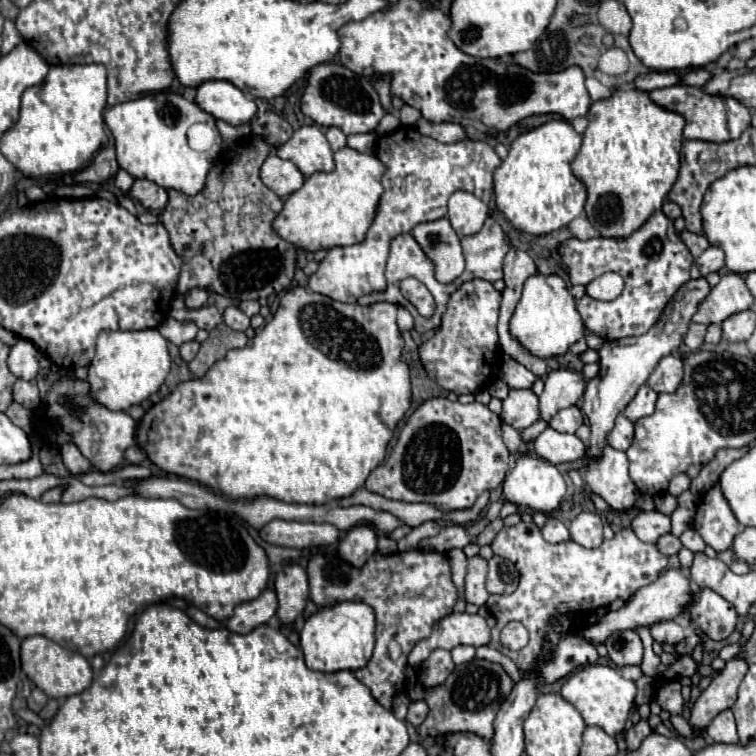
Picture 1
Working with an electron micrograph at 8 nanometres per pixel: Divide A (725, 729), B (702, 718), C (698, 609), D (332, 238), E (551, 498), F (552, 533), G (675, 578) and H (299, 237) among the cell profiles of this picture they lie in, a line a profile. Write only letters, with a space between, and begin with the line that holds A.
A
B
C
D H
E
F
G

